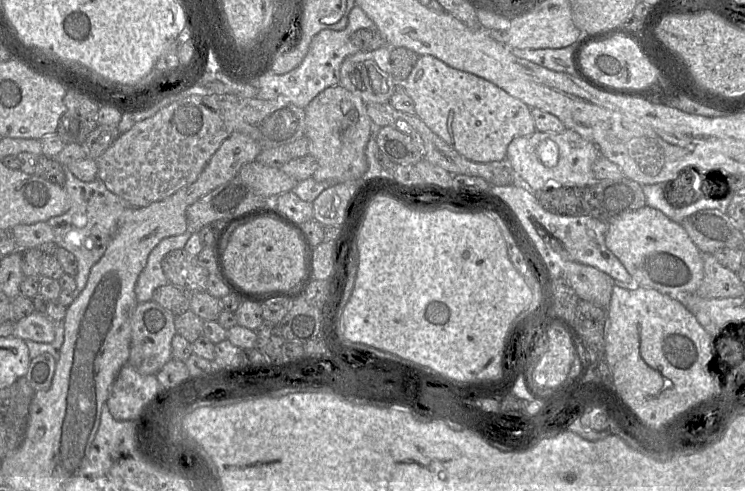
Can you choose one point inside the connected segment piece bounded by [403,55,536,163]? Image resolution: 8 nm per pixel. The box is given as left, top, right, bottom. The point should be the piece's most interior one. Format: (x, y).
(478, 119)

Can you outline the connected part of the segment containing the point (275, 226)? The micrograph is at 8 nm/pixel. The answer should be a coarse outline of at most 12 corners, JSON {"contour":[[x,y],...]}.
{"contour":[[260,217],[228,238],[229,277],[252,293],[294,287],[306,245]]}

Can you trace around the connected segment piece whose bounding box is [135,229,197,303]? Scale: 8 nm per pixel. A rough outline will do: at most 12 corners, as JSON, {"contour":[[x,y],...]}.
{"contour":[[193,232],[164,238],[151,251],[136,282],[138,303],[151,301],[154,291],[169,283],[161,261],[184,249]]}

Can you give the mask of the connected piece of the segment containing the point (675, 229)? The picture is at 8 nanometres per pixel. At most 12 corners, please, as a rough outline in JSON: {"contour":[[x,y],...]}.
{"contour":[[650,206],[610,221],[607,248],[641,287],[695,293],[702,253]]}

